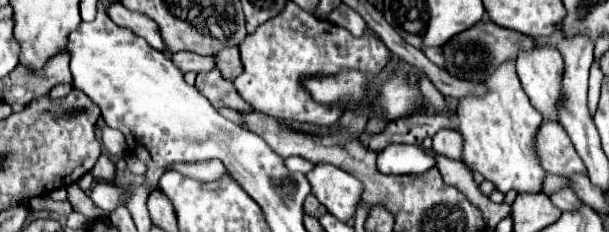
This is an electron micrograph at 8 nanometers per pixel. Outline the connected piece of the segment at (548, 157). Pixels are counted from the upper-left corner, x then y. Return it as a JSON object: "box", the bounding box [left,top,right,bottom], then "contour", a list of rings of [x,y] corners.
{"box":[535,120,585,176],"contour":[[[543,120],[535,134],[535,154],[545,172],[569,176],[573,172],[585,172],[579,154],[573,148],[571,138],[559,122]]]}

